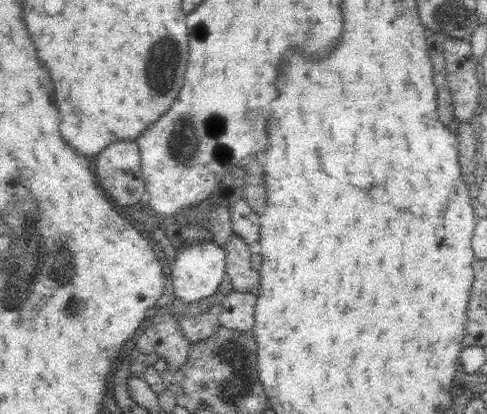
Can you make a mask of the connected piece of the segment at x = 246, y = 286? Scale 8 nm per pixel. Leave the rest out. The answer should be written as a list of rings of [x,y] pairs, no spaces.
[[[233,234],[225,246],[225,274],[231,278],[235,292],[259,294],[259,274],[251,270],[249,246],[239,234]]]

